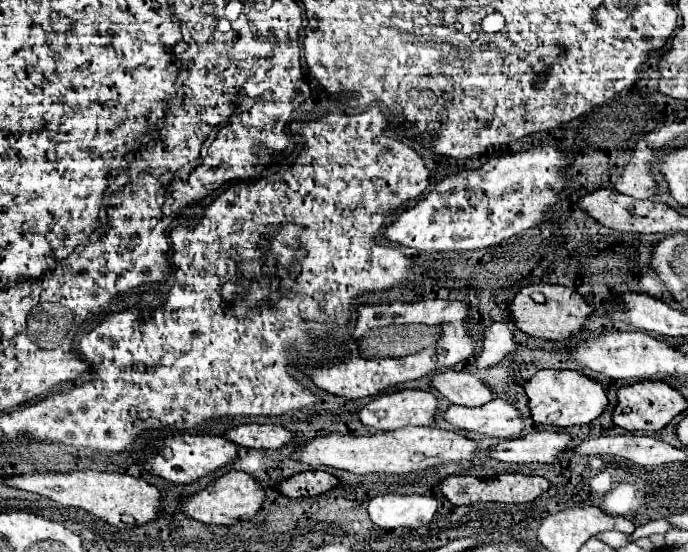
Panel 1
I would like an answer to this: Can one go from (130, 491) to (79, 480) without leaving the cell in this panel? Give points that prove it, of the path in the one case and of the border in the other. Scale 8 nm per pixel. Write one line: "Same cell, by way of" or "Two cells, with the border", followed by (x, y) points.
Same cell, by way of (103, 489)

